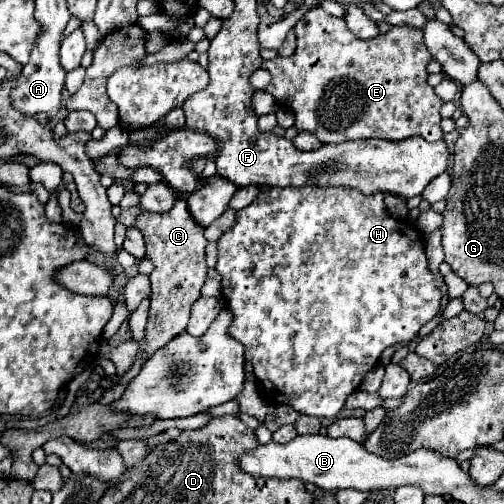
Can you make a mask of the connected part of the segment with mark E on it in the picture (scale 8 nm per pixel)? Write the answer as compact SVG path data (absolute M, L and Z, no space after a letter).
M320 6L314 8L314 10L308 10L304 14L304 18L296 24L296 36L298 36L298 46L296 46L296 52L288 58L282 58L282 56L276 56L272 60L264 60L260 64L260 68L268 70L272 80L270 84L266 86L266 92L270 92L272 96L278 96L278 100L290 108L296 116L296 122L294 126L298 128L298 132L310 132L314 136L318 136L324 144L332 142L332 144L342 144L342 142L348 142L348 140L368 140L368 138L380 138L380 140L392 140L392 142L398 142L398 140L406 140L406 138L414 138L414 136L422 136L424 140L428 142L434 142L438 138L442 138L442 130L440 130L440 106L442 106L442 100L434 94L434 88L426 82L426 66L428 62L432 60L430 58L430 52L426 50L424 46L424 36L420 30L410 30L410 28L398 28L398 26L392 26L386 34L378 34L378 38L370 38L370 40L362 40L358 36L354 36L348 28L346 28L346 22L344 18L334 18L330 16L328 12L324 12Z

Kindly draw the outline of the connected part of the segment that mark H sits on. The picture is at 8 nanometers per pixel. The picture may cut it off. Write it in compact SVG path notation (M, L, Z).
M302 186L302 188L286 188L286 190L264 188L258 192L258 198L250 206L236 212L236 224L228 232L224 232L216 244L218 244L218 262L220 262L216 264L216 270L222 276L222 296L226 298L226 304L234 316L228 328L230 336L244 344L246 360L252 362L254 374L262 382L270 400L276 400L280 404L290 404L294 410L302 414L310 414L316 418L334 418L344 406L346 398L362 384L366 372L376 366L384 348L412 340L418 334L418 330L426 322L430 322L440 310L442 294L428 268L428 260L424 254L424 236L408 220L396 220L388 214L382 192L366 196L346 186L328 186L328 188Z

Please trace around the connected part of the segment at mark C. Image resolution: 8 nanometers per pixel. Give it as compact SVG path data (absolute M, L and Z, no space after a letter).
M180 198L170 212L164 212L164 214L144 212L144 214L140 214L134 226L144 234L146 256L154 262L154 270L150 274L152 296L150 296L150 314L148 314L148 324L146 324L146 340L140 344L140 354L138 354L134 366L130 368L130 372L120 378L116 388L106 390L108 394L102 396L100 404L112 404L112 402L120 400L126 386L128 386L128 380L132 380L142 368L140 358L144 354L152 356L170 338L174 338L186 330L186 324L190 318L190 306L198 300L200 288L206 280L206 270L208 270L206 262L204 262L204 248L206 248L204 228L200 228L192 220L184 198Z

